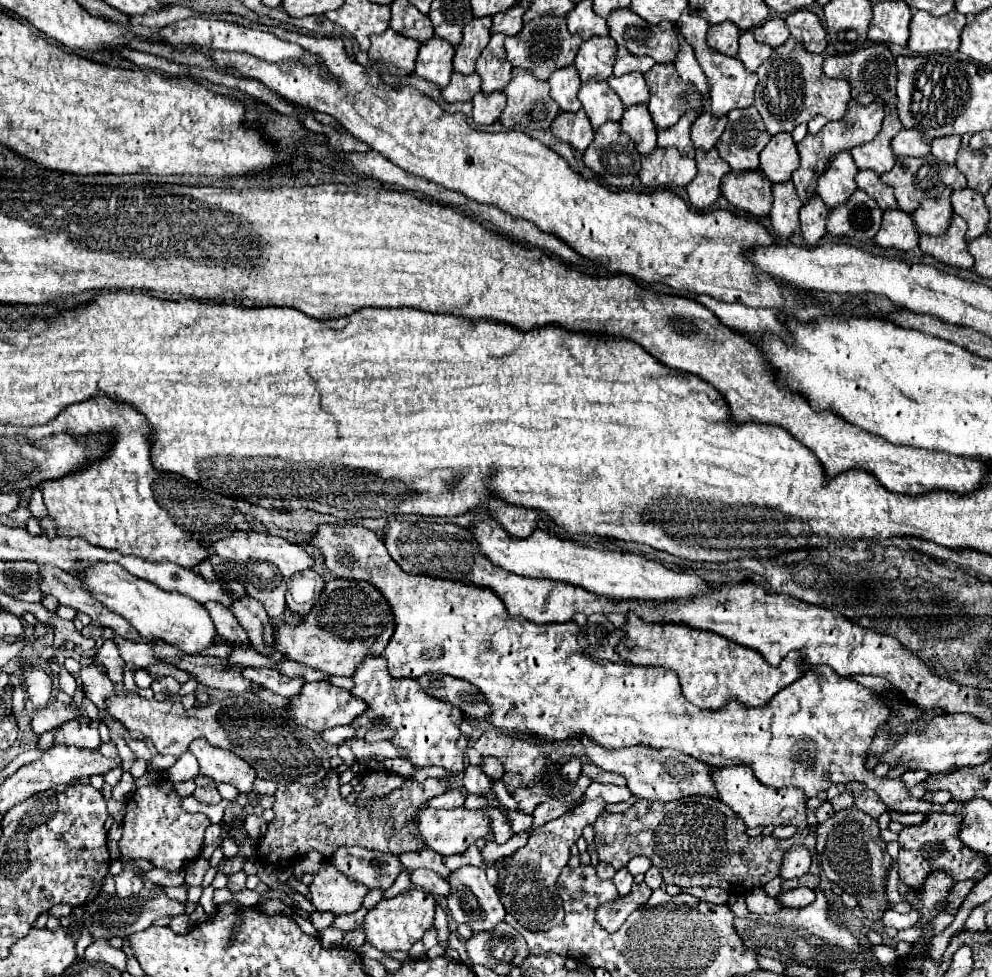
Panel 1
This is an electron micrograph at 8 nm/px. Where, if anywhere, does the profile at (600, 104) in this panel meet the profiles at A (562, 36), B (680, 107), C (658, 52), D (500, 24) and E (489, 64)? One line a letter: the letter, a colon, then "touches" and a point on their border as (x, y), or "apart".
A: apart
B: apart
C: apart
D: apart
E: apart

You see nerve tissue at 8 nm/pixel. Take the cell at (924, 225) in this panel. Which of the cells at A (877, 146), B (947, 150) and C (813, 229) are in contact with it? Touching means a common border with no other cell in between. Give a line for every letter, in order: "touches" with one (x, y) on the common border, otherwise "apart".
A: apart
B: apart
C: apart

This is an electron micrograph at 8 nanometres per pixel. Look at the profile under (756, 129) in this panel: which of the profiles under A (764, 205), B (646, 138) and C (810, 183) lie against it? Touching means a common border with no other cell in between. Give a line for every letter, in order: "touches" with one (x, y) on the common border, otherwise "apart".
A: touches (745, 171)
B: apart
C: apart

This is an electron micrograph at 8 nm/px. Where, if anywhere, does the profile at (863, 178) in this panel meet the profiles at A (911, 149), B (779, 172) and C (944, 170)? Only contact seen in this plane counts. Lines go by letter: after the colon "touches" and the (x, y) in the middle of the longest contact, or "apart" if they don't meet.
A: apart
B: apart
C: touches (892, 188)

